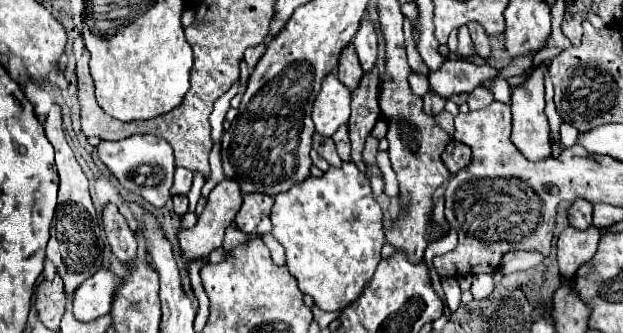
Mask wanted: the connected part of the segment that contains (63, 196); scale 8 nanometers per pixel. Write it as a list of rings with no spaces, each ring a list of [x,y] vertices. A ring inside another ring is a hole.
[[[56,104],[52,106],[52,110],[46,118],[46,124],[44,124],[44,132],[46,132],[46,138],[50,140],[50,144],[54,146],[56,170],[58,170],[58,176],[60,176],[58,206],[56,206],[56,214],[54,214],[54,220],[52,220],[52,230],[50,230],[52,236],[50,236],[50,242],[48,242],[46,256],[56,266],[56,272],[60,274],[60,278],[64,282],[66,296],[70,296],[72,292],[76,292],[76,288],[84,280],[88,280],[90,276],[94,276],[100,270],[102,252],[104,252],[104,246],[106,246],[106,234],[104,234],[100,218],[96,214],[96,208],[90,200],[88,178],[84,176],[80,164],[70,164],[70,146],[66,144],[64,130],[62,130],[60,106],[56,106]]]

